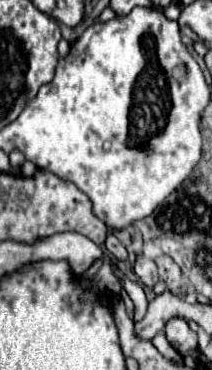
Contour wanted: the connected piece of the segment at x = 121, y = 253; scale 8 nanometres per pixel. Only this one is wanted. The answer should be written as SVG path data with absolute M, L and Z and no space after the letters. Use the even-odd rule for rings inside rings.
M109 234L105 240L105 250L111 252L117 260L127 260L127 248L117 240L117 236Z

